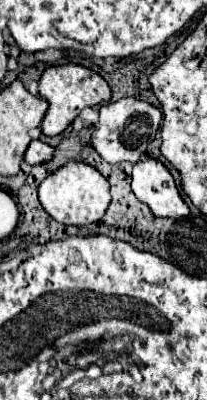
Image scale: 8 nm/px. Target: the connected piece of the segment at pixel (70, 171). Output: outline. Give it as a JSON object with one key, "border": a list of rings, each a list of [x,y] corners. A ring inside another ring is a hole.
{"border":[[[70,161],[42,181],[42,185],[38,187],[38,199],[44,211],[54,221],[62,225],[82,227],[82,225],[98,223],[104,217],[110,205],[110,185],[106,177],[102,177],[94,167],[80,161]]]}

